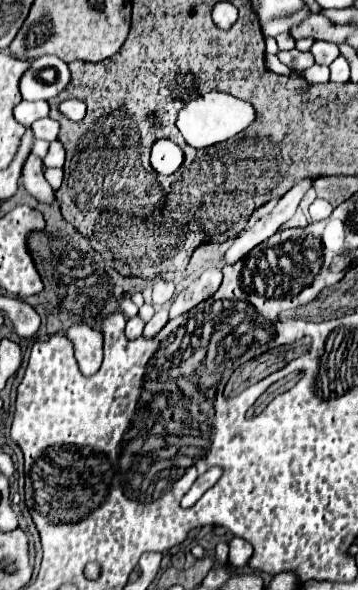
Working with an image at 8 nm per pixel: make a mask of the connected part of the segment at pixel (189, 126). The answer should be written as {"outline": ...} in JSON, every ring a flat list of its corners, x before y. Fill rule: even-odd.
{"outline":[[205,93,193,101,189,101,177,115,177,129,183,135,183,139,195,147,195,149,205,149,211,145,217,145,221,141,227,141,235,133,247,129,255,119,253,107,247,101,241,99,229,99,223,97,223,93]]}

